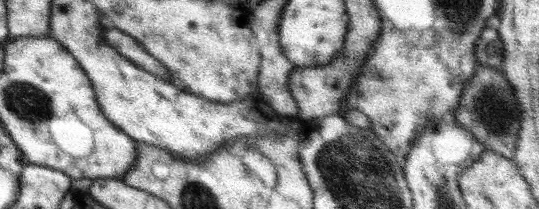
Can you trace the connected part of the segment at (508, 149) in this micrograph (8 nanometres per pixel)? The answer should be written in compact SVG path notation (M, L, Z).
M477 65L470 81L463 85L458 107L451 121L463 127L485 147L513 159L520 131L520 104L507 77L488 66Z

